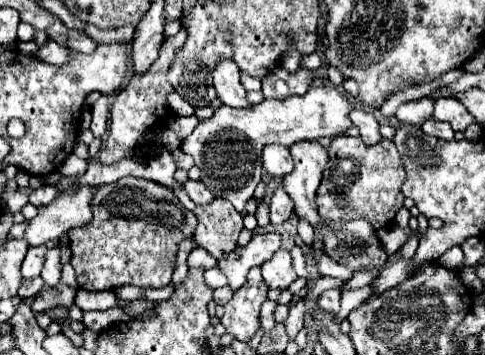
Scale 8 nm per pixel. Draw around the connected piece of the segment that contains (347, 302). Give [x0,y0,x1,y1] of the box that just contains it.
[335,285,371,323]

